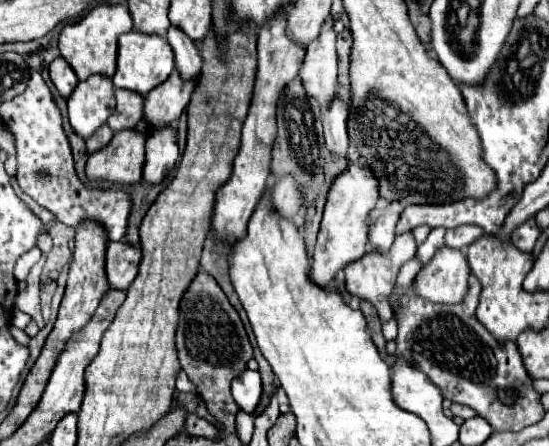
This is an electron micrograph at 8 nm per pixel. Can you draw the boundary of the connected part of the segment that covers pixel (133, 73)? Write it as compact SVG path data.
M130 31L120 37L120 41L118 41L118 69L116 69L116 75L112 77L114 87L128 89L128 91L134 91L140 95L148 95L148 91L152 91L154 87L164 83L172 71L174 71L174 53L166 39L146 37L144 33L136 33L136 31Z

